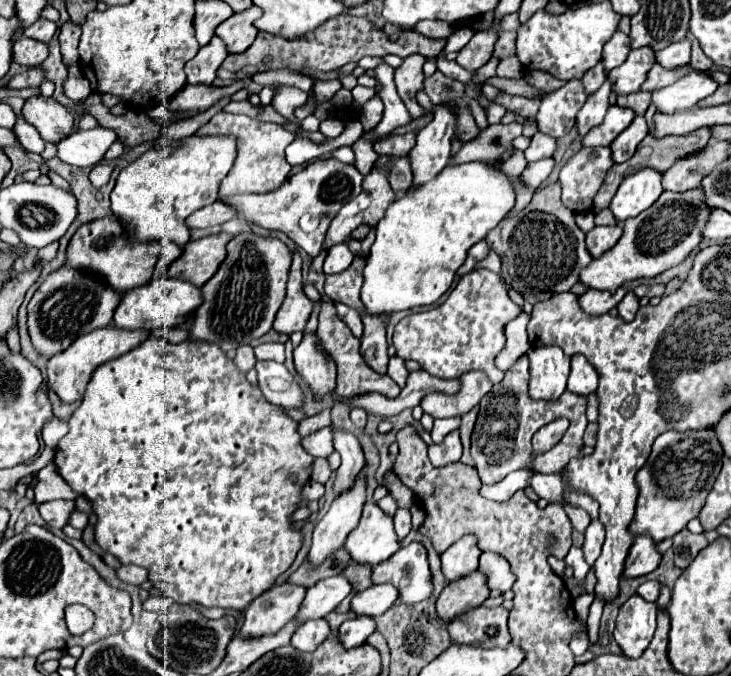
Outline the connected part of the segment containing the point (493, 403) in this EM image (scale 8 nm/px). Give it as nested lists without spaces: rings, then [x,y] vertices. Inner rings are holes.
[[[526,354],[520,356],[512,364],[512,368],[506,370],[504,380],[494,384],[492,390],[480,402],[480,414],[472,432],[472,458],[476,462],[480,480],[484,484],[496,484],[498,480],[506,478],[510,472],[520,468],[532,468],[534,472],[544,472],[544,474],[560,472],[570,458],[580,456],[578,450],[582,446],[582,434],[588,426],[586,410],[588,410],[588,396],[574,394],[568,390],[558,400],[550,402],[532,400],[528,396],[528,356]],[[560,416],[570,420],[568,434],[564,434],[564,438],[552,448],[552,452],[546,452],[536,460],[530,460],[532,458],[530,438],[534,436],[534,432]]]

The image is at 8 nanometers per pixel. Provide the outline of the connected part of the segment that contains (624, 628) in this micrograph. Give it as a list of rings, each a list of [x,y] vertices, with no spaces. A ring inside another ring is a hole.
[[[638,594],[620,606],[614,638],[626,656],[638,658],[646,650],[656,630],[656,614],[656,602],[648,602]]]

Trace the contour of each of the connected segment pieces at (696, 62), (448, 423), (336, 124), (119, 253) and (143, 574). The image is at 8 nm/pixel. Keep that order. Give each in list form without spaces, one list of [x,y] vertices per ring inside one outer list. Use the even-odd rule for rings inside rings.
[[[688,32],[688,36],[686,36],[690,42],[692,42],[692,60],[690,60],[690,64],[692,64],[692,68],[696,68],[696,70],[712,70],[714,68],[714,64],[708,60],[708,56],[702,52],[702,48],[700,48],[700,44],[698,44],[698,40]]]
[[[454,416],[454,418],[444,418],[444,420],[434,420],[434,428],[432,428],[432,440],[434,442],[442,442],[442,438],[456,430],[460,426],[460,418]]]
[[[336,117],[328,118],[320,123],[319,131],[328,139],[338,137],[344,130],[345,125]]]
[[[106,216],[102,220],[82,224],[76,230],[66,250],[66,266],[74,270],[92,270],[102,278],[106,278],[112,290],[124,294],[130,288],[148,284],[160,254],[168,250],[172,250],[172,260],[176,260],[182,252],[182,248],[174,244],[126,244],[126,236],[122,236],[122,228],[114,224],[114,216]]]
[[[124,564],[118,568],[118,576],[124,580],[124,582],[130,582],[130,584],[142,584],[148,580],[148,570],[142,568],[142,566],[136,566],[136,564]]]

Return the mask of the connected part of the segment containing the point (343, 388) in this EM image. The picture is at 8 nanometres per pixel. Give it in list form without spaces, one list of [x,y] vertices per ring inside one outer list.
[[[320,300],[318,302],[320,312],[318,312],[318,340],[322,344],[322,348],[332,356],[332,360],[336,362],[337,378],[335,392],[338,396],[346,398],[346,396],[358,396],[358,394],[366,394],[371,392],[380,392],[388,398],[396,397],[400,393],[400,386],[388,376],[388,374],[378,374],[374,372],[360,356],[360,340],[354,338],[354,334],[350,332],[350,328],[338,318],[336,308],[330,302]]]

